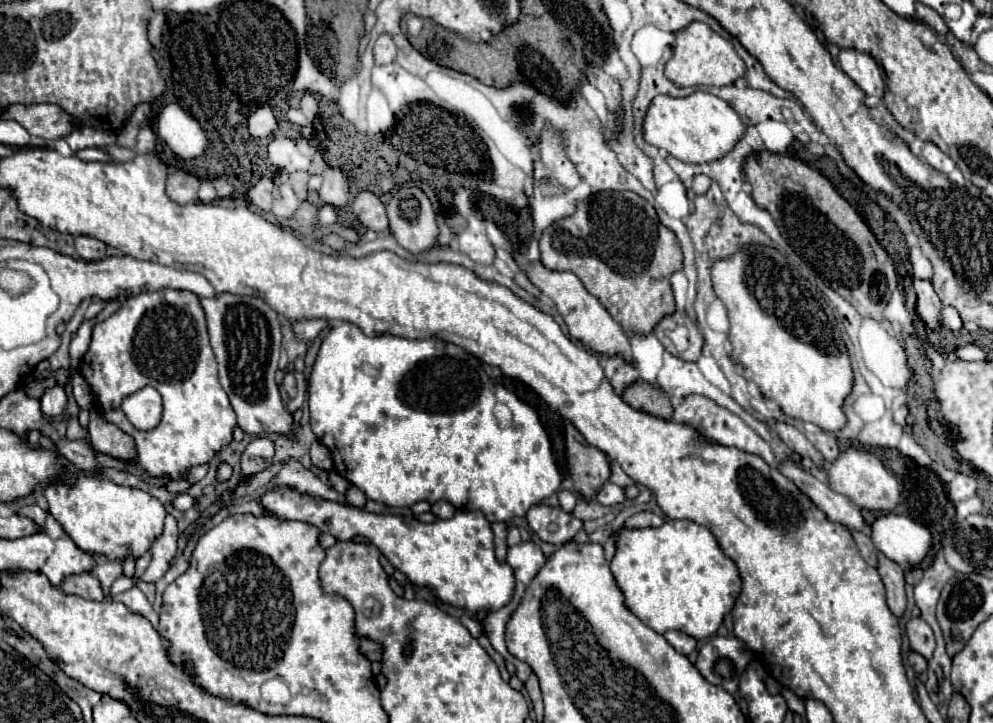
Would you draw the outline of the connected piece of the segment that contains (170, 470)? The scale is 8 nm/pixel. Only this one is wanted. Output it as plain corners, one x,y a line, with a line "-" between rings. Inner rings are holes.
164,288
126,298
126,302
112,316
94,324
90,348
84,354
78,370
92,386
92,392
96,396
96,408
104,414
104,418
134,438
138,452
134,464
144,468
146,474
150,476
156,478
168,476
170,480
178,480
188,468
210,462
210,458
220,448
232,442
232,428
236,426
236,414
228,402
226,392
218,382
216,358
208,342
204,310
200,306
200,298
192,292
-
144,386
156,386
164,402
162,422
148,432
136,430
120,408
122,400
128,394
134,394

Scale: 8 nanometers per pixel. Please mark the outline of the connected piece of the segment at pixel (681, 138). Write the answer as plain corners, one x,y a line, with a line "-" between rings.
702,90
692,92
686,98
656,96
644,118
646,142
670,152
688,164
704,164
724,158
744,136
744,130
746,124
740,120
730,102

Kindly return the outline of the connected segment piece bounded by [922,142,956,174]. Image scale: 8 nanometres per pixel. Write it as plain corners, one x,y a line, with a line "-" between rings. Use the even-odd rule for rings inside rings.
926,142
924,150
922,150
922,158
924,158
932,168
936,168
936,170
940,170
940,172
944,172
944,174
950,174
950,172
956,168
954,160
952,160
946,152
942,152
936,144
932,144
932,142

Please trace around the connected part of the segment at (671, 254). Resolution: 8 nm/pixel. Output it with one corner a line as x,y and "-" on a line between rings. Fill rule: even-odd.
600,192
600,194
594,194
590,196
588,200
580,202
576,212
568,218
564,218
560,224
558,224
558,230
546,230
540,238
540,260
542,264
548,268
548,270
558,270
558,272
572,272
580,278
580,282
584,284
584,288
594,294
602,304
604,308
610,312
610,316
620,322
620,326
624,330
634,330
634,334
650,334
656,324
664,318
664,316
670,316
676,312
676,304
674,304
674,294
672,294
672,286
670,286
670,276
674,272
678,272
682,268
682,250
676,242
676,236
666,228
666,226
660,226
660,220
656,216
656,210
654,206
650,206
644,198
640,198
638,194
634,192

